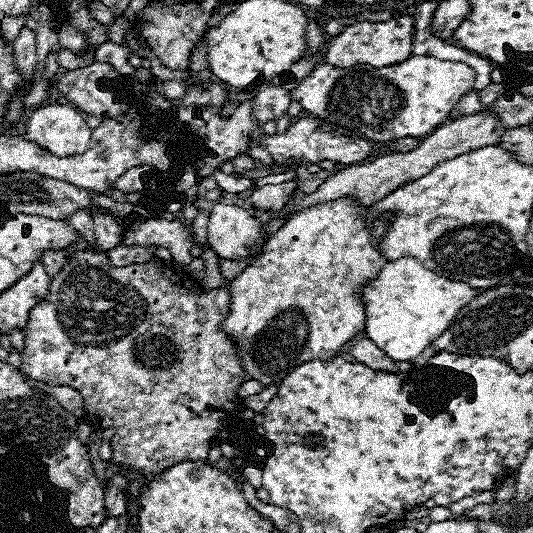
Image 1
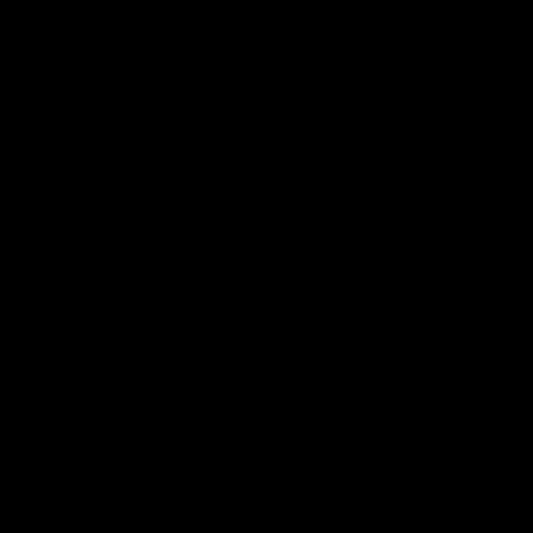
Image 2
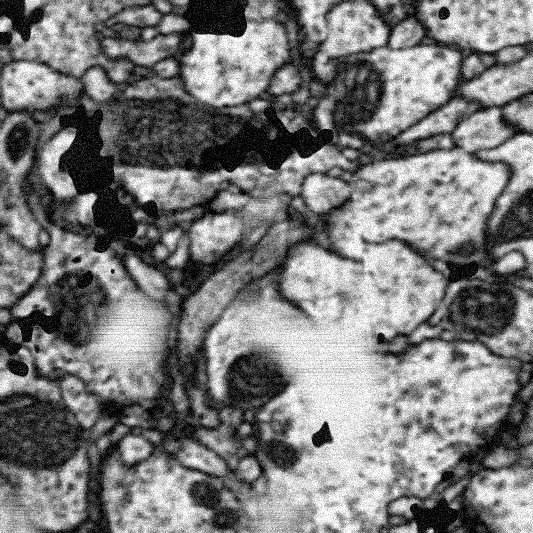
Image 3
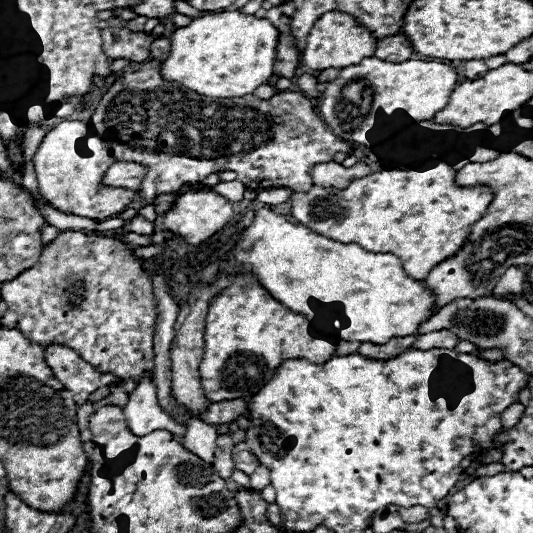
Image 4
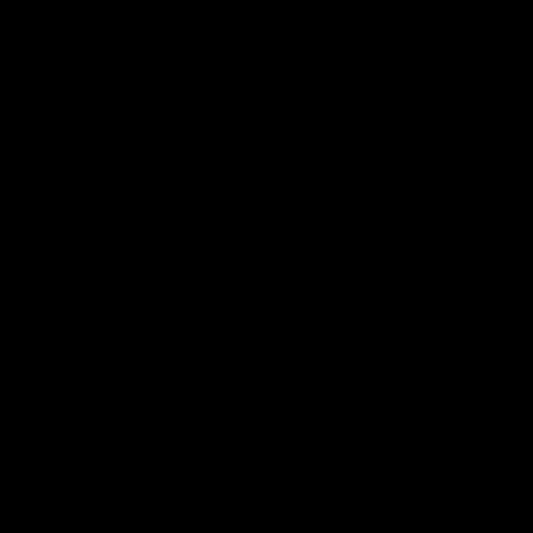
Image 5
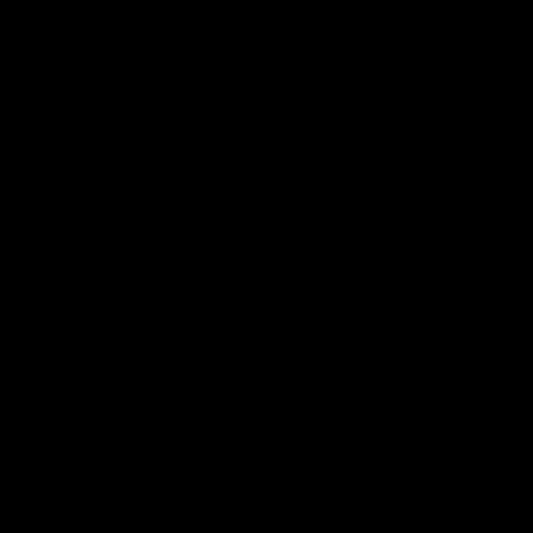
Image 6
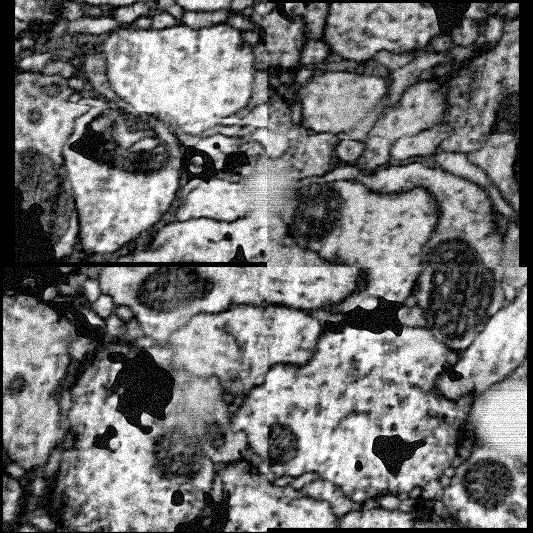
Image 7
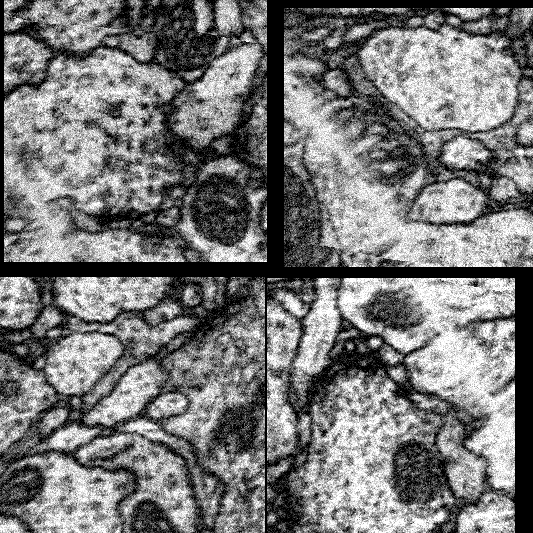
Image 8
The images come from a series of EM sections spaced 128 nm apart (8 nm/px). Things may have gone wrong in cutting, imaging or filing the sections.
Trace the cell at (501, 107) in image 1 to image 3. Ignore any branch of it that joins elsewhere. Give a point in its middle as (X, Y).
(441, 122)

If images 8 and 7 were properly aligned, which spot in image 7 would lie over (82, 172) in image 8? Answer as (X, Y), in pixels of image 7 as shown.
(347, 444)

